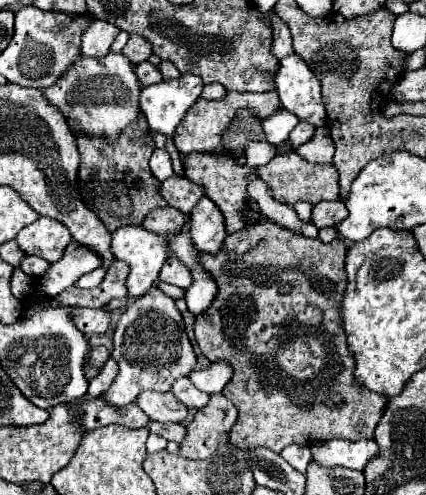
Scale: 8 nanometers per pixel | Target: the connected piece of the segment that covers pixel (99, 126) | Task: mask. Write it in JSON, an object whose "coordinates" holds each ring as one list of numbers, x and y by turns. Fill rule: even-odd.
{"coordinates":[[107,54,103,58,77,58,59,80,43,90,43,96,67,118,75,136,103,138,105,142,117,142,121,130,139,120,139,94,141,84,135,76,133,64,123,54]]}

